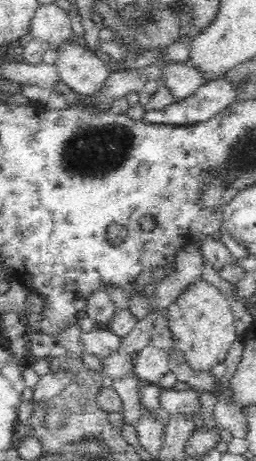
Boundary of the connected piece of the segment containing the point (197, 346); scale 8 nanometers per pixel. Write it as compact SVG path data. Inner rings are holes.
M201 280L190 283L167 307L174 346L182 350L194 372L210 373L214 366L227 358L231 344L239 339L229 302L221 290Z

